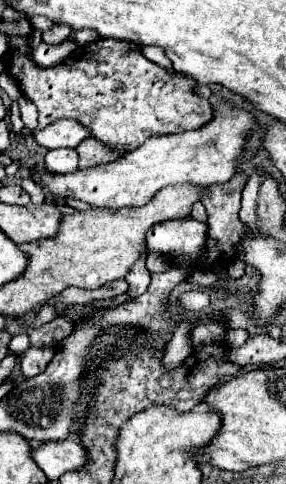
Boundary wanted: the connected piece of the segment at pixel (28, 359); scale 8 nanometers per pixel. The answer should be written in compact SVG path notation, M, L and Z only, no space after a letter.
M29 347L23 353L23 357L19 359L23 377L35 377L37 373L43 373L47 363L49 363L49 359L53 359L53 349L51 347L43 347L43 349Z

